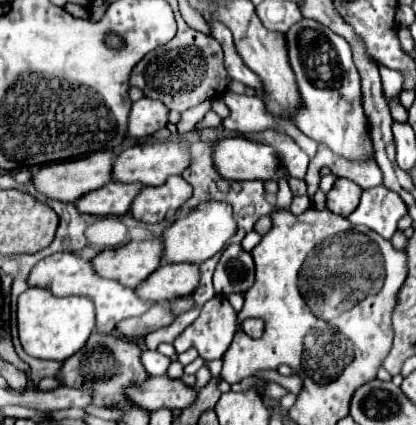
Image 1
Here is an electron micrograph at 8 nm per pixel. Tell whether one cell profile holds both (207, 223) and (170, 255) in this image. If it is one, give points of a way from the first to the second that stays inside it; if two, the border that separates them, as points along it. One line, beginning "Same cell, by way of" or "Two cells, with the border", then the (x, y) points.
Same cell, by way of (186, 238)

